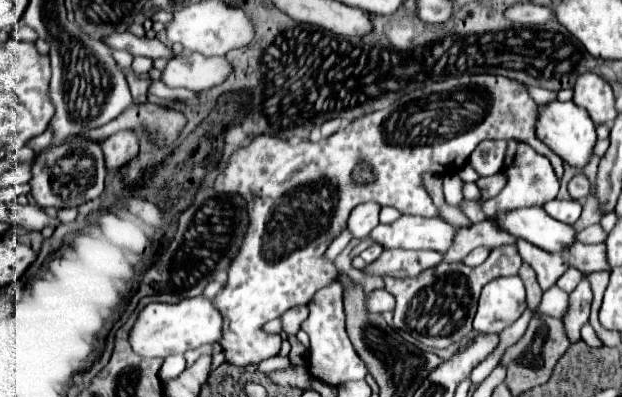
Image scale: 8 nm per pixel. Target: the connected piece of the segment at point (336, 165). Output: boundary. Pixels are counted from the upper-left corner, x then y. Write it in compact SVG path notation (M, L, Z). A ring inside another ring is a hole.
M463 74L459 78L447 78L443 82L433 82L431 86L425 86L421 90L415 90L411 94L407 94L403 98L403 102L395 102L391 104L389 108L385 110L379 110L379 112L373 112L373 114L365 114L361 118L357 118L345 132L335 132L333 136L321 140L321 142L297 142L295 146L291 146L289 142L283 142L279 138L273 138L273 136L257 136L247 148L241 148L237 150L233 156L231 156L231 162L229 166L225 168L225 172L221 176L217 176L215 180L215 190L217 192L237 192L241 194L245 200L247 200L247 210L249 210L249 216L251 216L251 224L249 224L249 230L245 234L245 242L239 250L239 256L233 258L231 266L229 266L229 278L227 278L227 284L225 288L215 296L215 306L221 310L223 314L223 340L219 342L225 350L225 356L227 356L227 362L235 364L235 366L247 366L249 364L257 364L263 360L263 358L269 358L269 356L275 356L281 348L281 336L277 334L265 334L261 330L261 326L269 320L275 320L279 318L285 310L293 308L293 306L303 306L307 304L313 294L325 286L329 286L335 278L337 278L337 270L333 266L333 262L325 262L323 260L323 252L327 250L327 242L333 240L335 236L341 234L341 230L345 230L347 226L347 218L351 214L351 210L357 206L357 204L363 204L363 202L377 202L379 206L393 206L397 208L401 214L413 214L413 216L425 216L425 218L431 218L431 216L439 216L439 210L437 206L433 204L431 196L427 194L425 186L423 186L423 174L431 172L431 174L455 174L457 168L463 168L471 156L471 152L477 148L477 144L481 140L495 140L495 138L503 138L503 140L509 140L509 138L515 138L515 140L521 140L525 144L529 144L533 150L537 150L539 154L547 156L555 168L555 174L561 178L563 176L563 160L547 146L543 144L537 134L535 134L535 124L537 124L537 118L539 118L539 104L535 104L535 100L529 96L529 86L527 84L521 84L521 82L515 82L511 78L503 78L503 76L493 76L493 74L477 74L477 76L471 76L471 74ZM365 162L367 166L371 166L371 172L373 172L373 180L371 182L365 182L365 184L359 184L353 180L353 168L357 164Z

